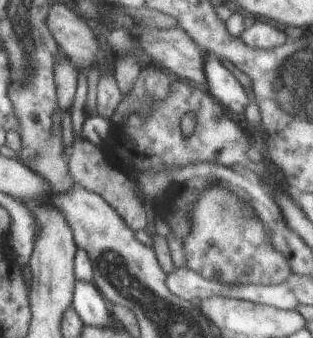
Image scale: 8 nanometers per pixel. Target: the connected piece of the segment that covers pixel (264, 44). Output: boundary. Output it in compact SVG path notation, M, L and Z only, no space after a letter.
M255 20L252 26L243 30L239 40L248 48L271 51L282 48L288 39L273 24Z

